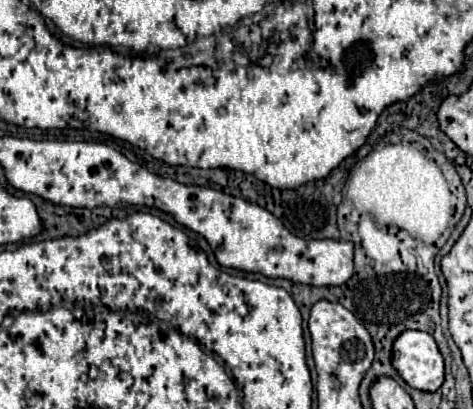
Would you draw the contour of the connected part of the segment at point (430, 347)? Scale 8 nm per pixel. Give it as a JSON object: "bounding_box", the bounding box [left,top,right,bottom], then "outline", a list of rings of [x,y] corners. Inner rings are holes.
{"bounding_box":[392,332,444,392],"outline":[[[402,332],[392,348],[392,366],[416,390],[436,392],[444,384],[444,358],[428,332]]]}

